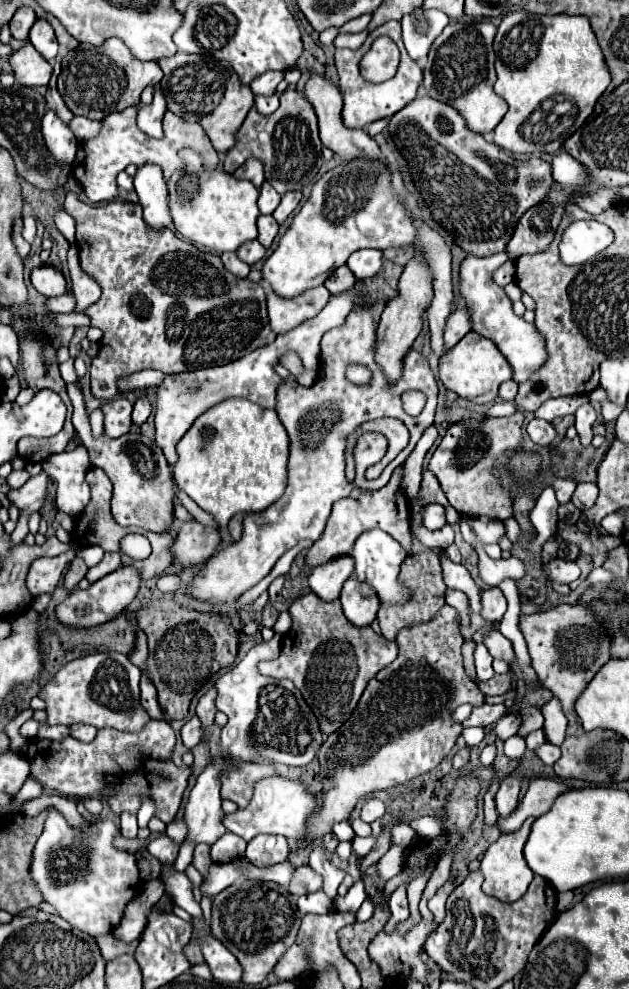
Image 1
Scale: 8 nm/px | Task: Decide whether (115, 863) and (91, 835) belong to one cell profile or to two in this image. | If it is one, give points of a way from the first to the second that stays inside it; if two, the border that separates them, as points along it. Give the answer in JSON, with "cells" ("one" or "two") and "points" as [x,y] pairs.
{"cells":"one","points":[[102,848]]}

